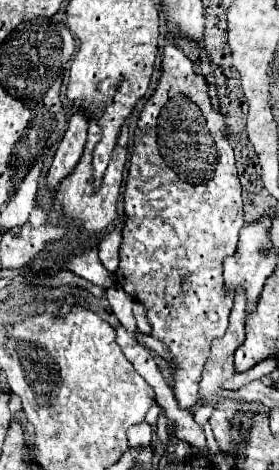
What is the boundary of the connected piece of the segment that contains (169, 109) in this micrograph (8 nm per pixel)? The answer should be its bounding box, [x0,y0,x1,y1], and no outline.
[115,36,241,408]

